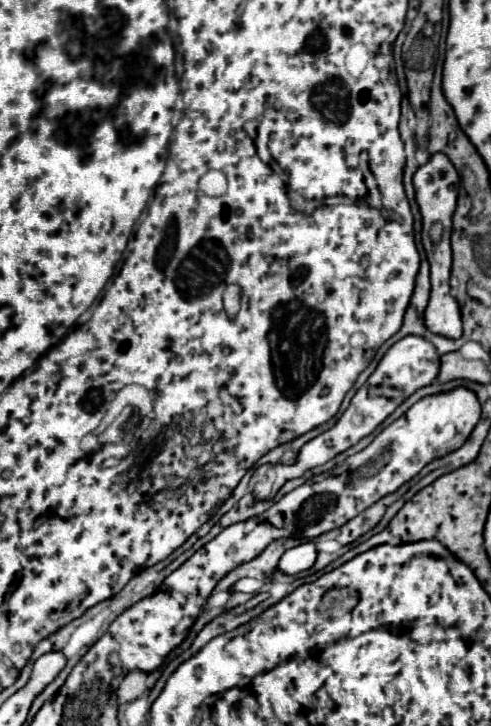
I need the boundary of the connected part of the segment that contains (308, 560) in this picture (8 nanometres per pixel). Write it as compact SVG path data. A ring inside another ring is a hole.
M309 541L309 543L303 543L299 547L285 551L279 563L279 571L287 575L297 575L301 571L311 569L315 565L315 559L317 559L317 547L313 541Z

